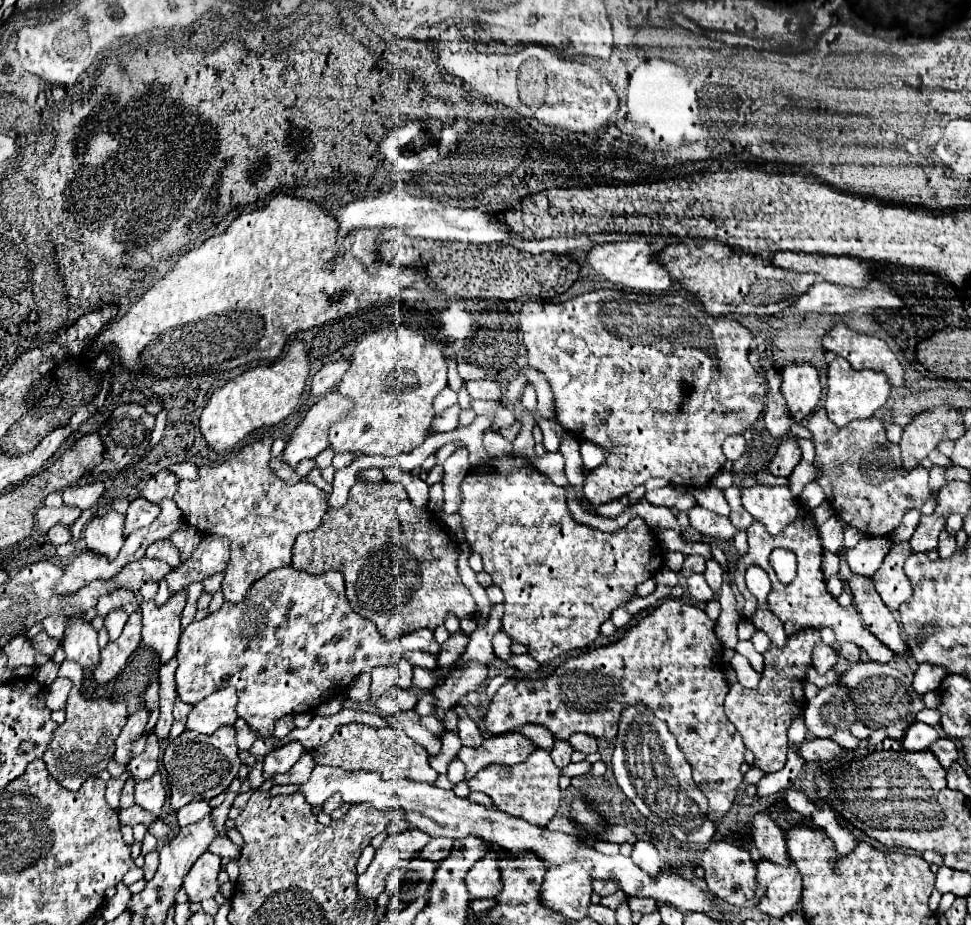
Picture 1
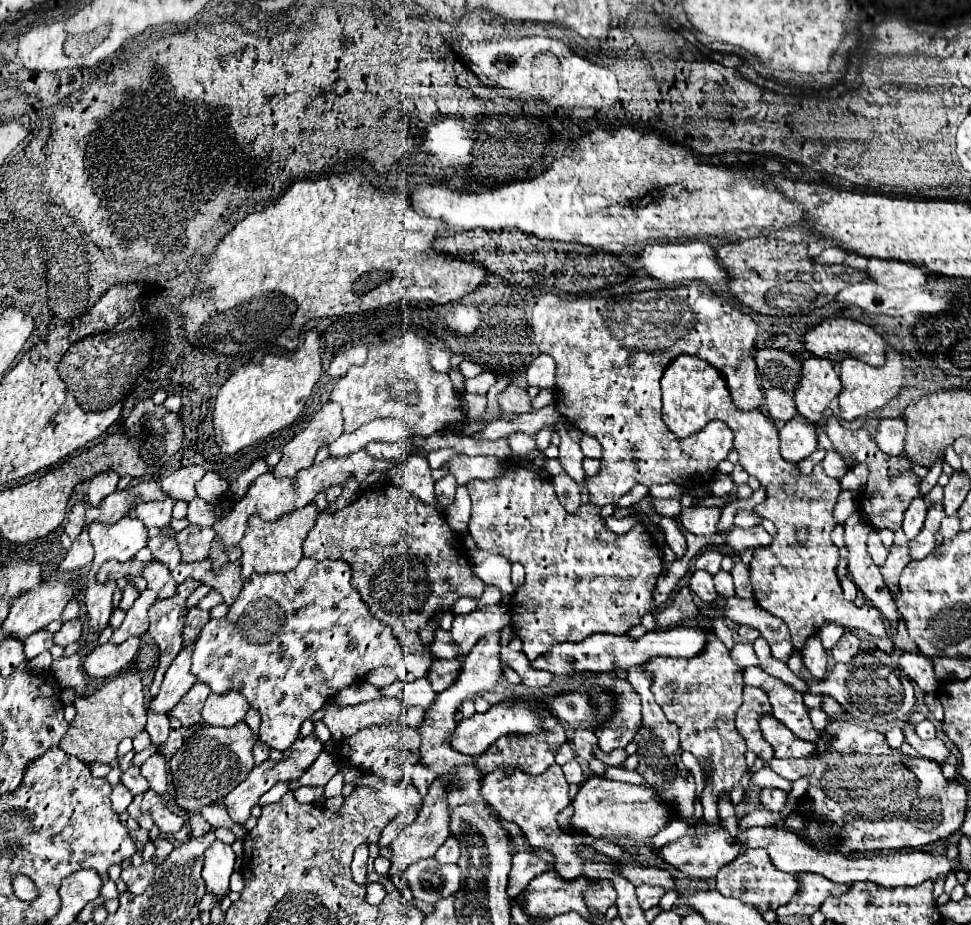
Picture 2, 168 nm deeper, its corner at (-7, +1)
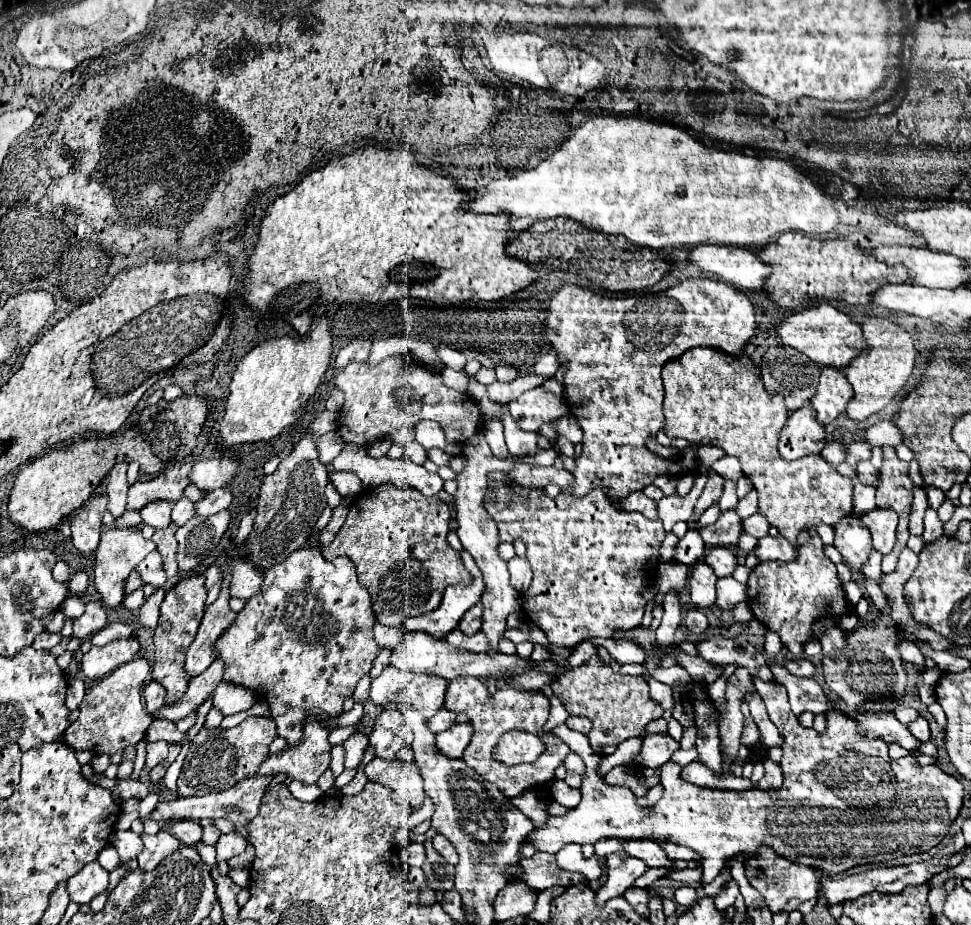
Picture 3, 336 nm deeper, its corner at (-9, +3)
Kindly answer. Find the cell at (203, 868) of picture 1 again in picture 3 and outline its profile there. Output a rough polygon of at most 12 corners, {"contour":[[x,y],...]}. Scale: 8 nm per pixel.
{"contour":[[236,830],[216,844],[218,862],[246,850],[248,842]]}

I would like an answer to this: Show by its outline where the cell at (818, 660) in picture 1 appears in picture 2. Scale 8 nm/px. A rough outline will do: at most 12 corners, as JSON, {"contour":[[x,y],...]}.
{"contour":[[818,634],[802,648],[804,664],[822,680],[828,672],[828,650]]}

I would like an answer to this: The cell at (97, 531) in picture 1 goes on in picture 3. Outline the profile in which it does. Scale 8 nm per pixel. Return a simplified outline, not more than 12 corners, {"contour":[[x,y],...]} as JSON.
{"contour":[[102,528],[94,584],[108,606],[156,550],[134,528]]}

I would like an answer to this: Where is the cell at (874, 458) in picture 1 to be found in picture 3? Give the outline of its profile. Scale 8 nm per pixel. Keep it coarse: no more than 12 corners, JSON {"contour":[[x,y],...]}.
{"contour":[[884,446],[876,506],[900,518],[893,550],[883,556],[883,574],[894,572],[908,540],[912,480],[908,464]]}

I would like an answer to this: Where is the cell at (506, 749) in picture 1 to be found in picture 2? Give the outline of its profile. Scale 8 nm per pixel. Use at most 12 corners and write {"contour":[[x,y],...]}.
{"contour":[[450,774],[392,842],[388,876],[434,856],[450,836]]}

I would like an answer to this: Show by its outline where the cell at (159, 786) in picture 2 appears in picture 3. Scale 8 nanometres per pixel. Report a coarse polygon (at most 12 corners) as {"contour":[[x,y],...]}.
{"contour":[[168,742],[146,744],[146,766],[152,768],[168,756]]}

